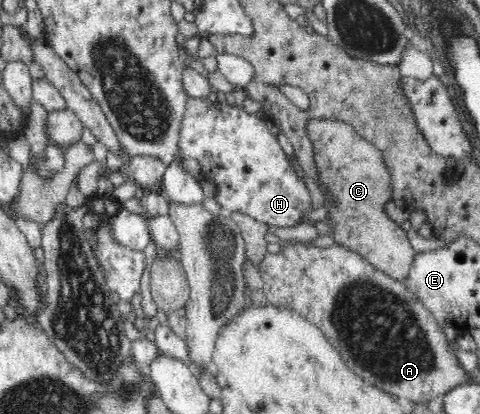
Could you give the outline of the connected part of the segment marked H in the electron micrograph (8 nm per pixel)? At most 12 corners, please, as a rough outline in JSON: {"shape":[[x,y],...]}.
{"shape":[[188,98],[179,154],[223,214],[278,229],[311,193],[266,121]]}

